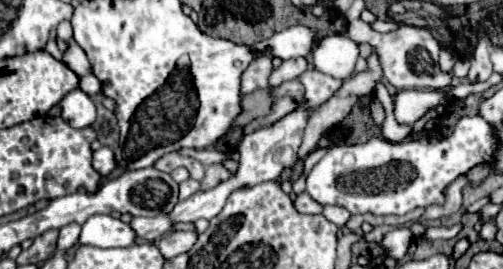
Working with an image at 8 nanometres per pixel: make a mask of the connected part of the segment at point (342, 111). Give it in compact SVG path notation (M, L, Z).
M374 50L368 56L368 70L360 72L354 78L348 78L344 86L324 106L310 114L304 128L302 146L298 150L298 160L304 160L318 146L318 140L352 112L362 94L372 94L378 82L382 82L382 66L378 62L378 52Z

